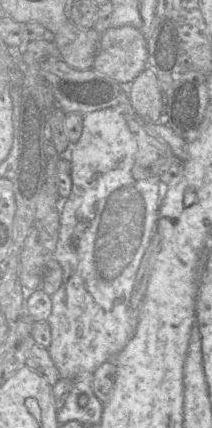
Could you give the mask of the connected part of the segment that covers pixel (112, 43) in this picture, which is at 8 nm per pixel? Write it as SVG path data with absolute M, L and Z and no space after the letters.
M132 26L109 27L100 36L92 69L119 84L131 84L148 66L147 40Z

